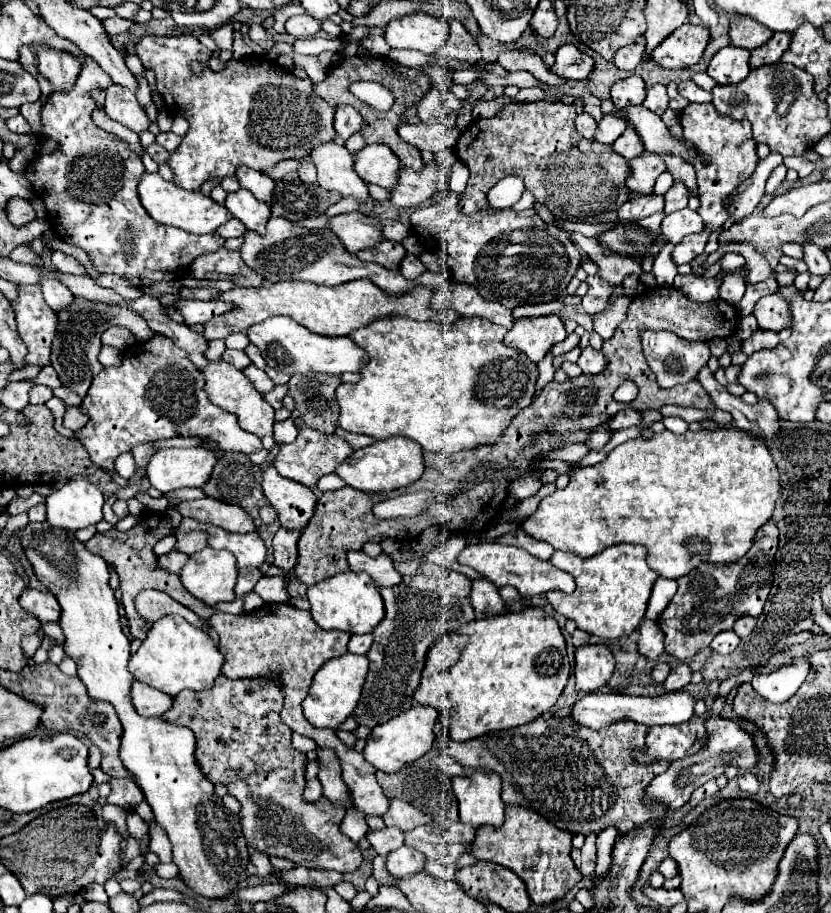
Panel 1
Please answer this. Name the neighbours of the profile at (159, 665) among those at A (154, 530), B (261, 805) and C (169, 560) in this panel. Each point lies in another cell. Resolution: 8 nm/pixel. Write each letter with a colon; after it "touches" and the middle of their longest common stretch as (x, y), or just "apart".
A: touches (147, 631)
B: touches (200, 690)
C: apart

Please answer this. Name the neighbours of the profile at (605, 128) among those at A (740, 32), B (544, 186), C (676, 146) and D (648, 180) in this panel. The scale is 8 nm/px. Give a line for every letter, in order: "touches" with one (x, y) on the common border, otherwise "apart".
A: apart
B: touches (602, 142)
C: touches (625, 121)
D: apart

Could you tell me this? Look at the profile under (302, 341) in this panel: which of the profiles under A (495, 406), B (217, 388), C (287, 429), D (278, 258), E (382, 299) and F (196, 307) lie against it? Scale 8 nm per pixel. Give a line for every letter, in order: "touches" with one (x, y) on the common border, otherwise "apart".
A: touches (362, 349)
B: apart
C: apart
D: apart
E: touches (298, 323)
F: apart

